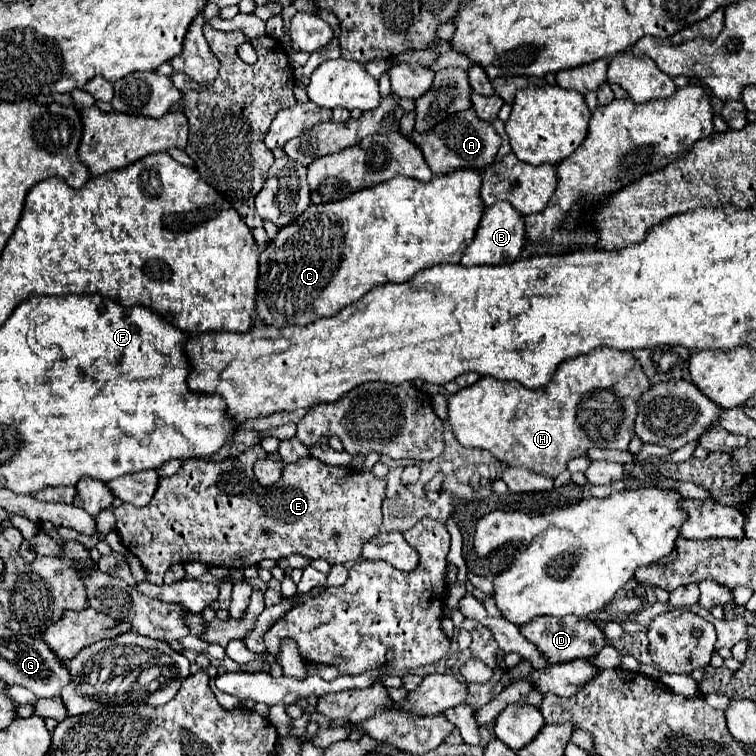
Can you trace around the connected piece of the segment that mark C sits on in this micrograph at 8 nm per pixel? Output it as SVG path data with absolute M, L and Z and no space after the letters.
M456 169L452 175L432 177L428 183L400 175L362 189L342 201L310 205L292 225L282 227L276 239L268 243L266 251L260 253L256 297L260 319L274 327L308 325L318 317L334 317L338 311L364 297L372 287L404 283L416 273L440 263L460 263L484 215L484 207L480 205L480 173L478 169Z

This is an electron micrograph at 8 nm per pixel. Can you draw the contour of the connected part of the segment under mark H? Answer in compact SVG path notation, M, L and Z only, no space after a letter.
M598 347L594 349L592 353L588 355L580 355L580 357L574 357L574 359L568 359L564 361L558 369L556 369L556 375L552 377L552 381L546 385L546 387L540 387L540 389L528 389L524 385L520 385L518 381L498 381L494 377L480 377L474 385L470 387L464 387L460 389L456 395L450 397L450 405L448 405L448 421L454 429L454 435L456 439L464 445L464 447L478 447L478 449L486 449L490 451L496 459L500 459L502 463L510 465L510 467L524 467L524 469L530 469L534 473L540 473L540 475L548 475L552 479L556 479L566 467L568 467L568 461L574 459L574 457L580 457L580 455L586 455L588 449L592 447L604 447L604 449L620 449L620 451L626 451L628 449L628 443L632 441L632 437L636 435L634 433L634 419L636 419L636 413L638 413L638 399L652 387L652 383L648 381L648 377L644 377L644 371L640 369L640 361L636 361L632 357L630 351L616 351L616 349L610 349L610 347Z

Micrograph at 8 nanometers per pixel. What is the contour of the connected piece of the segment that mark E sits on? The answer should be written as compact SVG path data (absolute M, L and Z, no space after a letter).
M260 445L220 463L188 459L184 461L180 473L160 479L156 495L146 507L134 507L128 503L112 507L122 545L138 557L146 571L146 581L160 585L164 573L174 563L188 561L198 561L206 567L244 569L258 565L262 559L276 561L292 553L300 553L308 559L320 557L330 565L360 559L364 541L380 531L386 479L376 479L372 473L358 473L352 467L332 467L320 459L306 457L298 463L284 465L280 481L264 487L254 475L254 463L260 459L280 461L278 455L266 453Z

